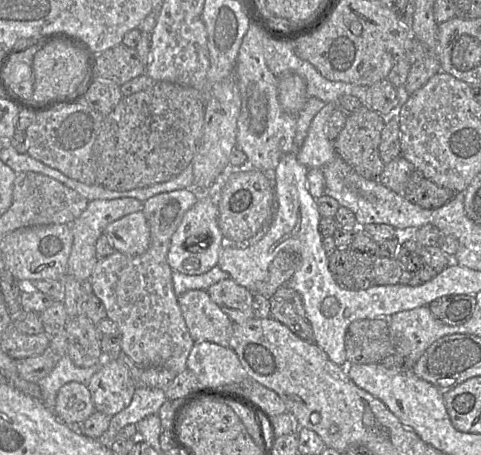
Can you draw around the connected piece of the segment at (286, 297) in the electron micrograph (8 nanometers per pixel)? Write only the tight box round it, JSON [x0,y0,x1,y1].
[269,285,314,343]

